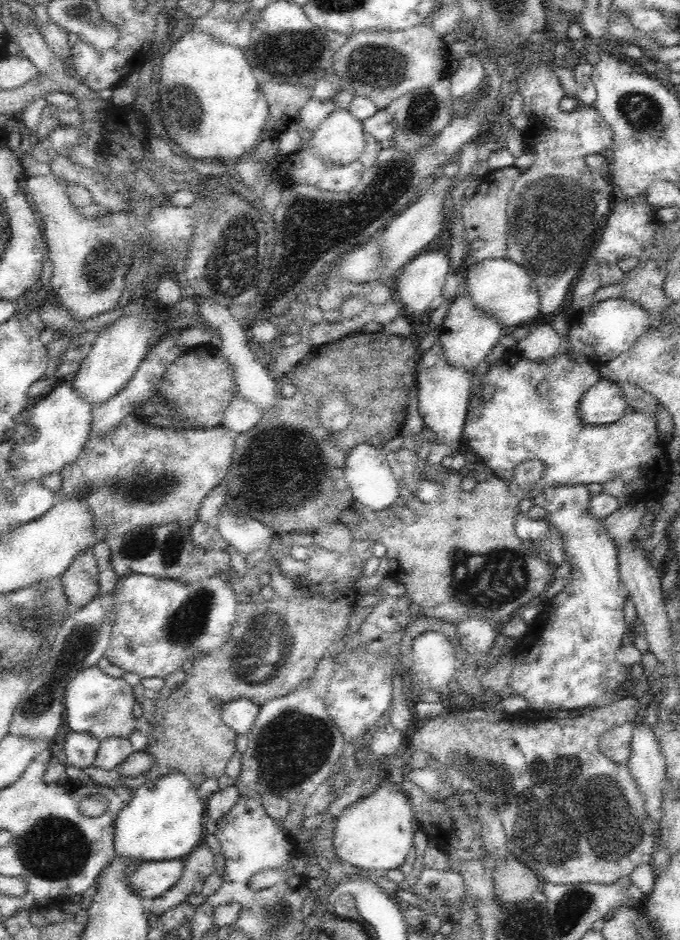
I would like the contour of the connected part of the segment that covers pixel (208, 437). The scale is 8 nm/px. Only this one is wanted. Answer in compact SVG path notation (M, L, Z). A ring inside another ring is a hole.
M132 412L104 436L89 437L78 458L59 472L63 481L58 496L88 501L88 509L94 517L97 530L100 528L106 530L106 542L108 537L124 535L141 527L172 523L191 528L198 521L198 514L206 496L224 480L230 466L230 458L234 454L232 434L236 433L226 427L220 425L207 429L192 429L190 426L180 429L150 427L145 419L147 417Z

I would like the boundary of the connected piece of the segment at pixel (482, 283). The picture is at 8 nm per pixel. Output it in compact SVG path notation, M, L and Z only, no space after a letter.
M508 258L486 259L482 262L470 262L466 268L465 292L478 308L496 318L504 330L526 324L538 316L540 298L538 287L532 275Z

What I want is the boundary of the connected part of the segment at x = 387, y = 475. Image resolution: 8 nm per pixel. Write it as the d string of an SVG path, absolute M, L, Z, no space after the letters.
M362 443L353 448L345 460L343 473L352 492L352 497L367 510L378 510L380 512L388 509L399 497L399 482L395 479L387 461L390 451L392 450L386 451L386 447L383 446L375 447Z

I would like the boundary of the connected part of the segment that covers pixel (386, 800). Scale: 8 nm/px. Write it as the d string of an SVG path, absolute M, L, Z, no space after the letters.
M388 780L378 785L376 790L360 797L354 804L346 806L335 820L334 851L340 862L348 862L366 870L394 870L404 864L406 854L412 847L412 809L408 796L403 791L403 783Z

